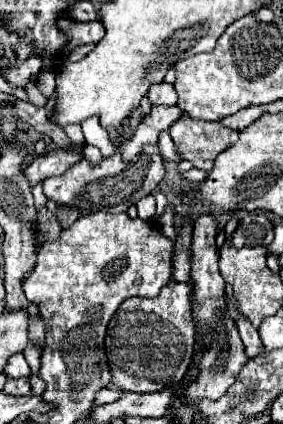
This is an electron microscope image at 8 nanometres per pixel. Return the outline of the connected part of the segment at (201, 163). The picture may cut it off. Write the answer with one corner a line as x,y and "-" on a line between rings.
183,114
183,118
175,122
169,132
183,160
189,160
195,168
207,172
213,168
215,158
239,138
237,130
225,128
219,122
195,120
187,114

